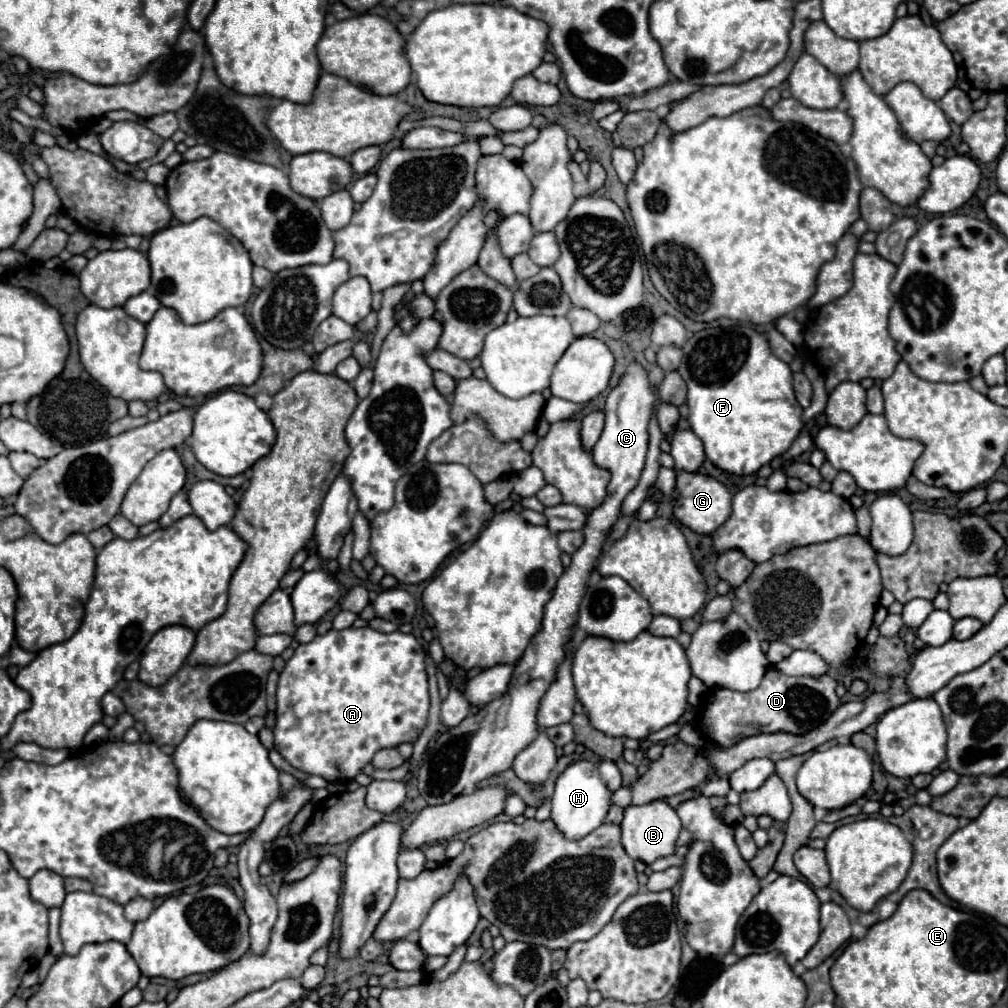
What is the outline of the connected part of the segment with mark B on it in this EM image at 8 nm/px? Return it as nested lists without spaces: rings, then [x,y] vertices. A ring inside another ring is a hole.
[[[653,800],[643,806],[627,806],[621,822],[621,844],[633,860],[645,864],[655,862],[661,856],[671,856],[675,852],[675,842],[681,832],[681,820],[677,812],[665,800]]]

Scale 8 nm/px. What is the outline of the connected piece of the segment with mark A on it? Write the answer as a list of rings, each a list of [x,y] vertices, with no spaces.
[[[371,628],[329,630],[309,644],[299,644],[279,678],[275,750],[295,768],[319,774],[329,782],[353,780],[373,754],[381,748],[395,748],[401,742],[415,742],[425,728],[429,712],[429,690],[425,654],[413,634],[383,634]]]

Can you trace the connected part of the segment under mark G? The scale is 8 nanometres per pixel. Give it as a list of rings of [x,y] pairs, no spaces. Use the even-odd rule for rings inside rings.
[[[677,472],[677,500],[675,500],[675,508],[673,508],[673,514],[675,518],[691,528],[693,532],[697,534],[703,534],[703,536],[709,536],[713,534],[721,524],[725,524],[725,520],[729,518],[729,512],[731,512],[731,492],[727,490],[727,486],[723,486],[721,482],[717,482],[715,478],[711,476],[705,476],[705,474],[699,474],[699,472]]]

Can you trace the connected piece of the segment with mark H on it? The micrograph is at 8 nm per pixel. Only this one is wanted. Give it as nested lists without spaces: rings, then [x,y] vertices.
[[[579,760],[569,764],[555,782],[555,794],[551,798],[551,820],[567,840],[581,840],[605,822],[609,806],[611,792],[605,788],[597,764],[589,760]]]

